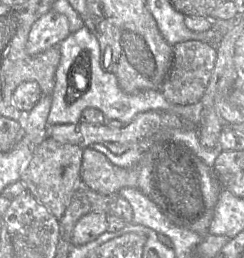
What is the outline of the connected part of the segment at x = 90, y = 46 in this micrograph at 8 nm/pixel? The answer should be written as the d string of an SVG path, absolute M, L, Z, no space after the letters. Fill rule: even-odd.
M85 26L70 33L58 46L61 59L55 73L55 85L51 93L52 104L46 120L47 127L57 124L78 123L81 121L82 112L90 107L99 109L106 120L117 119L124 125L130 123L140 113L152 110L163 111L178 116L186 125L185 128L171 130L174 138L189 147L208 166L213 166L221 147L218 145L215 148L206 148L199 141L198 132L203 110L201 101L180 105L168 102L160 90L143 90L135 94L123 92L118 84L117 77L102 65L99 40ZM75 91L78 96L69 101L69 97L75 94Z

